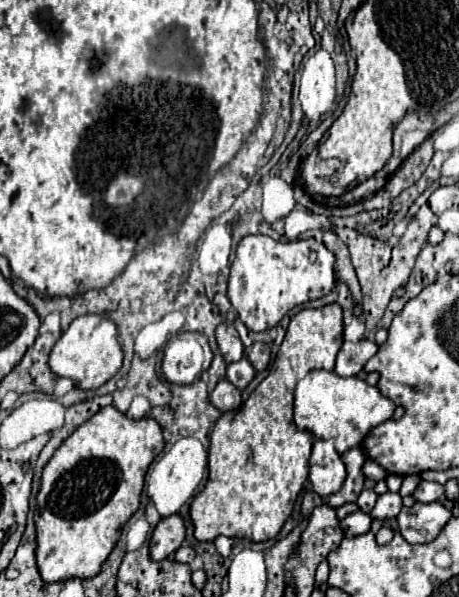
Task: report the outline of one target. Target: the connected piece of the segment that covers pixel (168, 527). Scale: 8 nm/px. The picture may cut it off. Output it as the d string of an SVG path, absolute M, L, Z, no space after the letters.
M170 515L158 521L150 537L150 559L162 561L172 555L184 541L186 527L178 515Z

